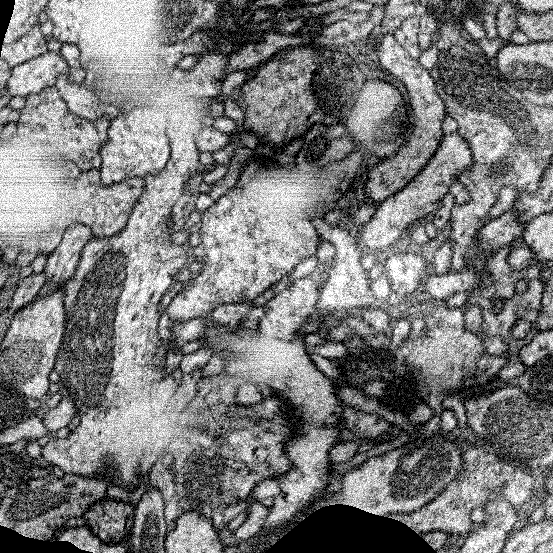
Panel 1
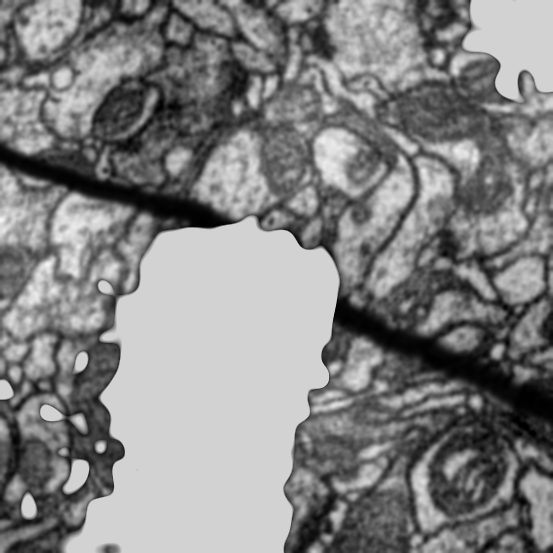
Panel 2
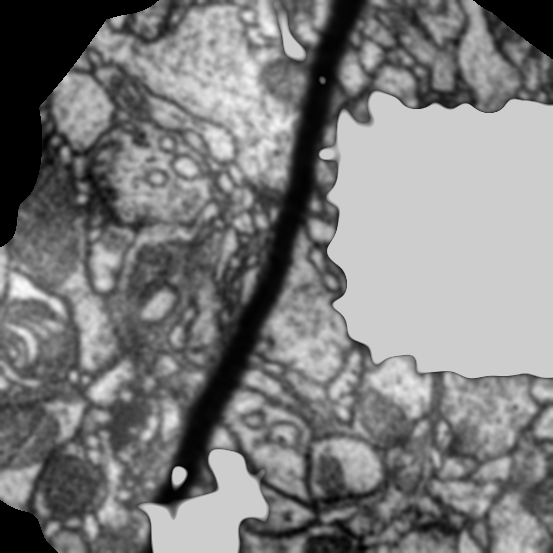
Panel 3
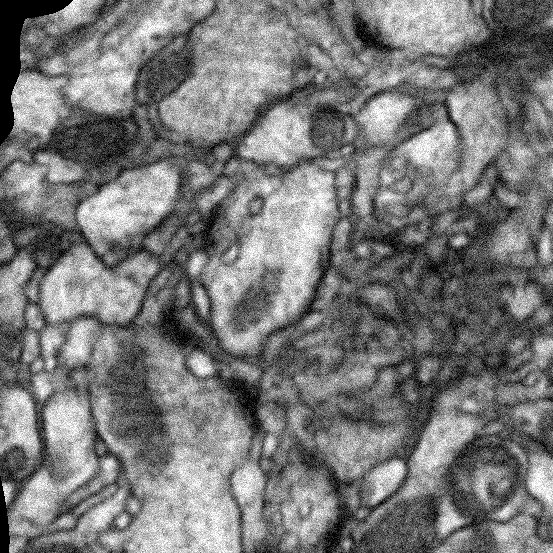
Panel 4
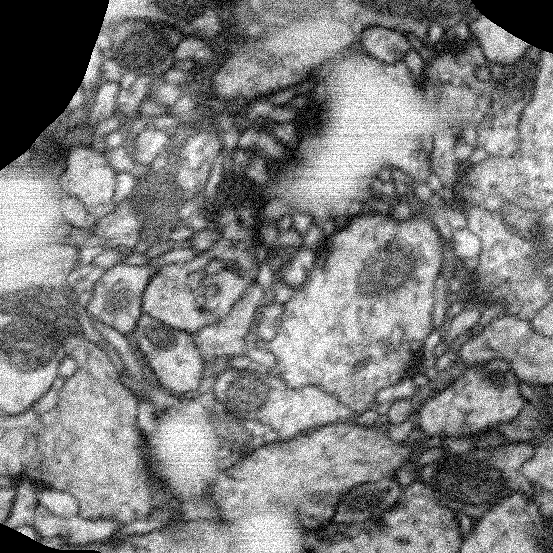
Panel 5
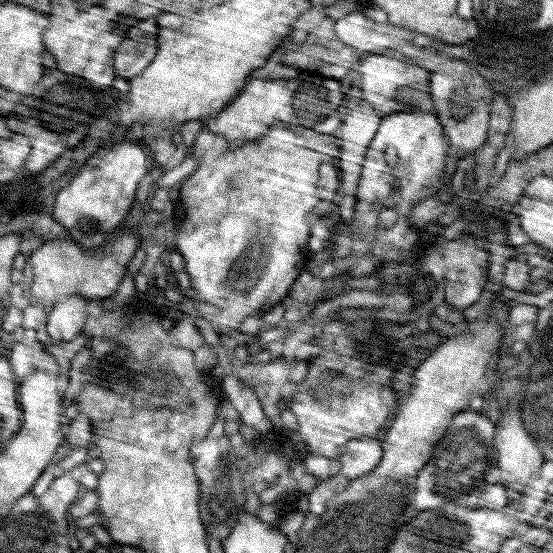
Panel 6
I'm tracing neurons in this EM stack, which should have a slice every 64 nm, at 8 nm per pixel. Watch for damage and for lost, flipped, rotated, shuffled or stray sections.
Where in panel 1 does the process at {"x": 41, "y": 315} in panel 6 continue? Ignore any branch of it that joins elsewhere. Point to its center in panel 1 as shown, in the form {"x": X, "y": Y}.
{"x": 49, "y": 241}

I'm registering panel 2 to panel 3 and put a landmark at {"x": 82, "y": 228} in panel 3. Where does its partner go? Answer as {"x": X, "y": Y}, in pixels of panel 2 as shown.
{"x": 349, "y": 510}

